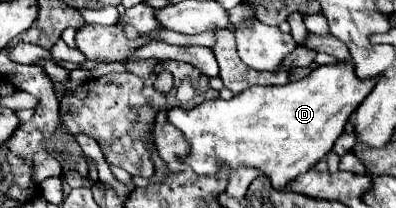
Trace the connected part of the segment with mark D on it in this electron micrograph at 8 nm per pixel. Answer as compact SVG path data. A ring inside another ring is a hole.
M353 63L321 65L305 79L279 87L247 87L229 101L203 101L191 111L175 107L167 117L189 143L189 153L179 161L193 167L195 173L217 175L221 169L255 167L281 191L331 151L347 119L373 85L373 79L361 81L355 77Z

